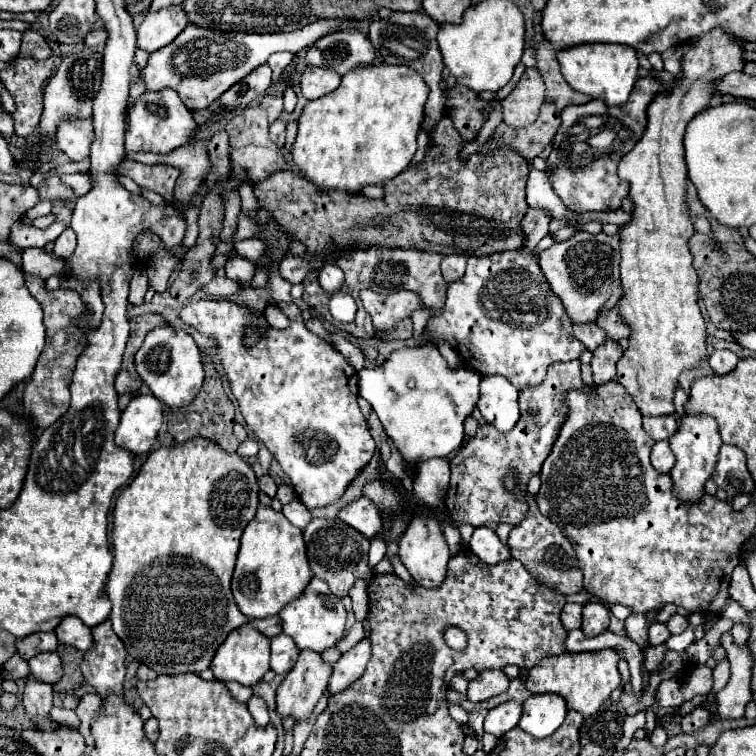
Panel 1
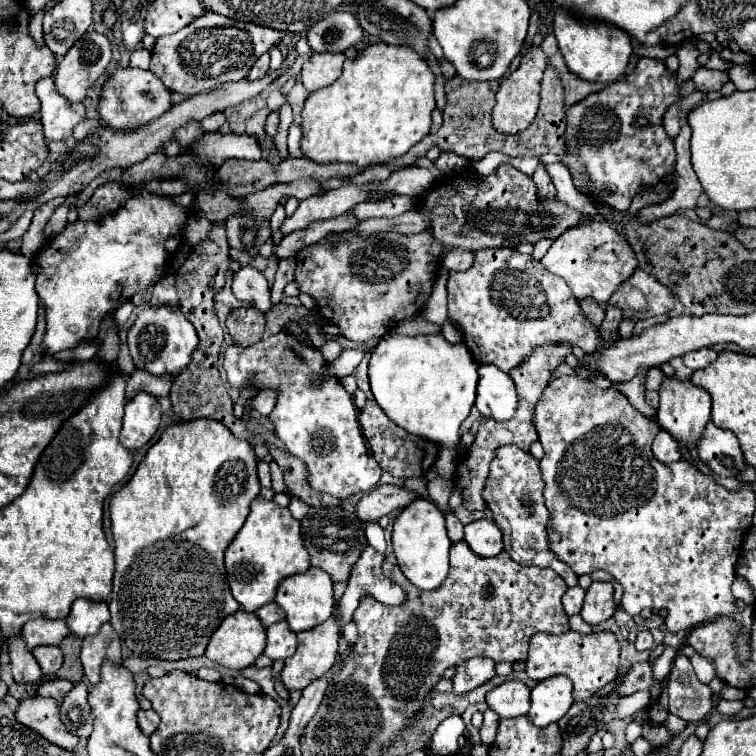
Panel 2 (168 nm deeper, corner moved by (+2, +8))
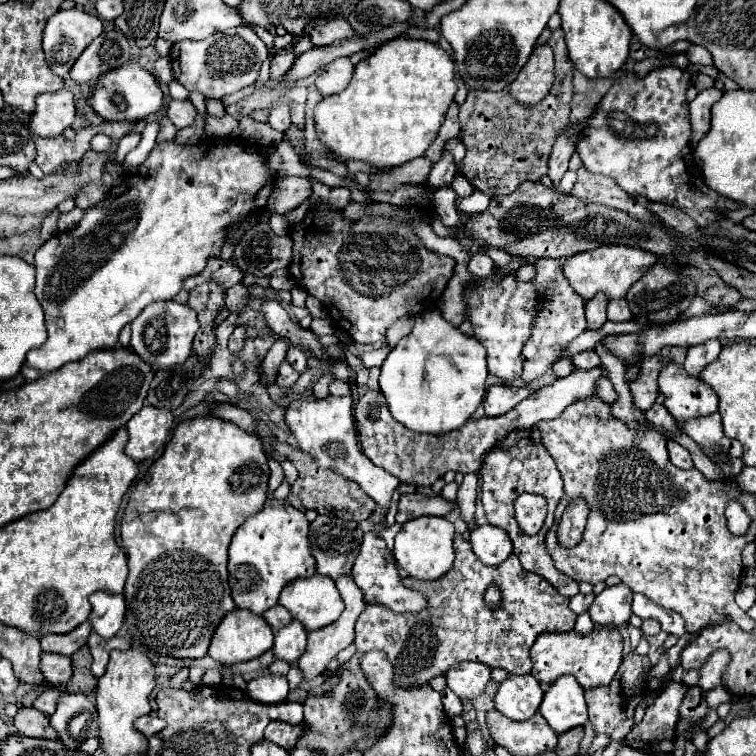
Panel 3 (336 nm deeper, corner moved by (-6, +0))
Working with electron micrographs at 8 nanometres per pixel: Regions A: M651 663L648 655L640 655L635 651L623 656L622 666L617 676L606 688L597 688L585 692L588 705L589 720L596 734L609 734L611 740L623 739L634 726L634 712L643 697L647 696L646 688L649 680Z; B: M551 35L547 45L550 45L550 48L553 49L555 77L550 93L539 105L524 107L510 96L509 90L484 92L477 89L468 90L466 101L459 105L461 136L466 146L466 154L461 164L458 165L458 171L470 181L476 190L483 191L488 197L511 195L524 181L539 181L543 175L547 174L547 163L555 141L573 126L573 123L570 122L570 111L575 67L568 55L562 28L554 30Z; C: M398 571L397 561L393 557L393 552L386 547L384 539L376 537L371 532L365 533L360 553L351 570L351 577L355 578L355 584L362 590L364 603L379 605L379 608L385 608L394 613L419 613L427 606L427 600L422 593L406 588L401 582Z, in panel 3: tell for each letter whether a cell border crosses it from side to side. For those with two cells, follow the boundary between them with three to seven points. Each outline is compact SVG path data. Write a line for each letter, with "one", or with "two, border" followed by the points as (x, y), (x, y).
A: one
B: one
C: one

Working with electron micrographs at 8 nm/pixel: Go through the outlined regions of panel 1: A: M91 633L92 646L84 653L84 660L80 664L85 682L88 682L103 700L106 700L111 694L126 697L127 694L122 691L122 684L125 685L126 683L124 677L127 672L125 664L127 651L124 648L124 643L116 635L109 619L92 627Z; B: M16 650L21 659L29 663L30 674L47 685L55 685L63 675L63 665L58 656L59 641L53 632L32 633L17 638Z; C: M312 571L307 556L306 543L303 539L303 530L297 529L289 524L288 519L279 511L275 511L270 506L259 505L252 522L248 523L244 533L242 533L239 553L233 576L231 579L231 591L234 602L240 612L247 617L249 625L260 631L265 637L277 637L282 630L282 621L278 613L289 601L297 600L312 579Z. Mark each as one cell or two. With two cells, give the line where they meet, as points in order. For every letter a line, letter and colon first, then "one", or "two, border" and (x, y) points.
A: one
B: two, border (57, 651), (38, 652), (27, 661)
C: two, border (277, 615), (274, 614), (249, 620)

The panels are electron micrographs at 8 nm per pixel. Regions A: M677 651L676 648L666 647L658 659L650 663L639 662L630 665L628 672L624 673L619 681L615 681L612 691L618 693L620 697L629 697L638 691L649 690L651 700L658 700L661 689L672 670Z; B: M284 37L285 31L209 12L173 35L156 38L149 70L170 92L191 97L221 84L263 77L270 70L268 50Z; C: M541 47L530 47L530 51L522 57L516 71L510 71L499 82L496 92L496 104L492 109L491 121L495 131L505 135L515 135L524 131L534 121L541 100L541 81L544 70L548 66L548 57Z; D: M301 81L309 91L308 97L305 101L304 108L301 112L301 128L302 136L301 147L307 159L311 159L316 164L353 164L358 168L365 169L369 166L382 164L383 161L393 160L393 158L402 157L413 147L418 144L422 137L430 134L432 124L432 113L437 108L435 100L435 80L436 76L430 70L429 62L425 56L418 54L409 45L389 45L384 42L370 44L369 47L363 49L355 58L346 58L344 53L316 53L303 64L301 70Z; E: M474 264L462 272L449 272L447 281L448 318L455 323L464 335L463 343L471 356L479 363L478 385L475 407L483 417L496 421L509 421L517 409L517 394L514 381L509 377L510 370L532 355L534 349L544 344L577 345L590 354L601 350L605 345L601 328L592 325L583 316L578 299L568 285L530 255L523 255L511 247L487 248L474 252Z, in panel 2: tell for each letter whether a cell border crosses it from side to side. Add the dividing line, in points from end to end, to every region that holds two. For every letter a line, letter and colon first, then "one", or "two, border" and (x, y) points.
A: two, border (649, 663), (652, 677), (656, 681), (663, 683)
B: two, border (267, 52), (264, 52), (255, 61), (245, 78)
C: one
D: two, border (346, 59), (343, 61), (341, 73), (333, 81), (309, 93)
E: two, border (479, 365), (483, 363), (494, 364), (508, 374)

